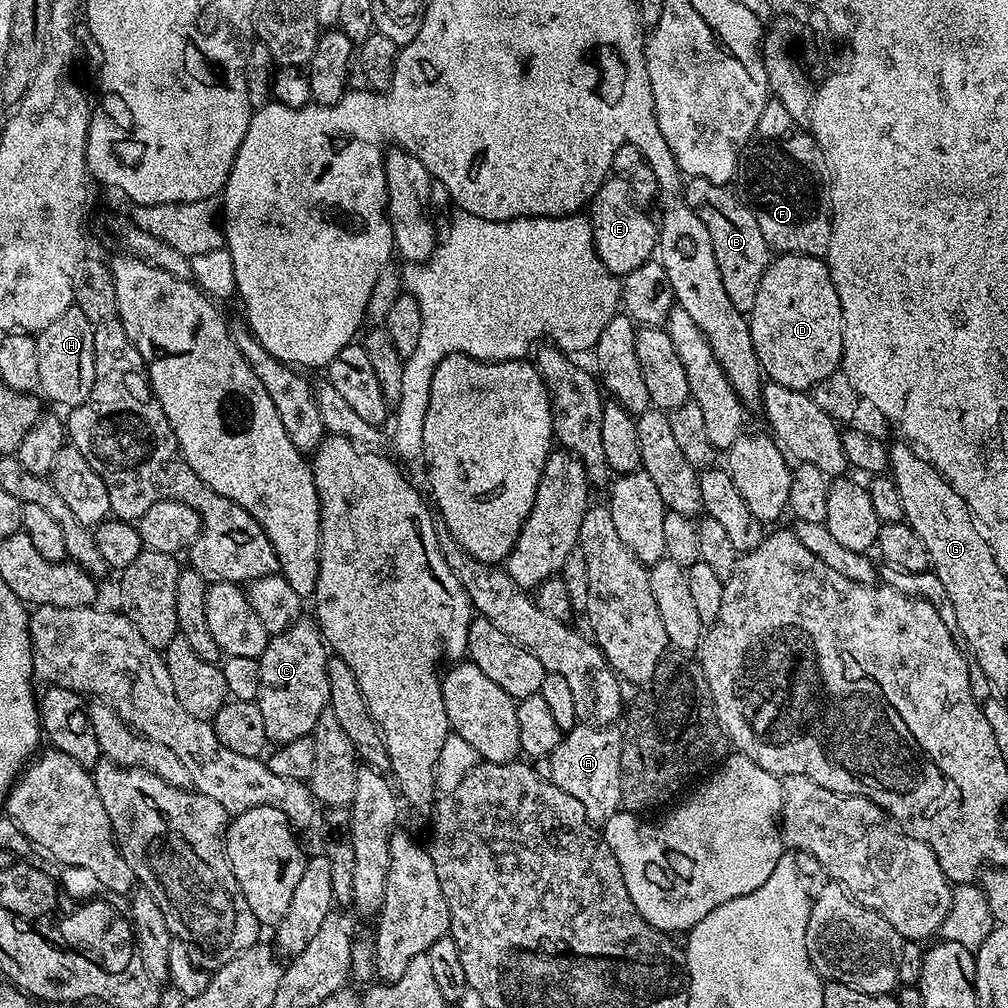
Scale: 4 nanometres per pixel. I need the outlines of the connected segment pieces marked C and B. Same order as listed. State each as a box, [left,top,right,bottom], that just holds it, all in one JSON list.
[[254,619,330,745],[684,177,770,314]]

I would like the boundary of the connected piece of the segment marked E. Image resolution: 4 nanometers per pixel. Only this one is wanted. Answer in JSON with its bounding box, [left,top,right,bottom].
[590,178,658,278]

